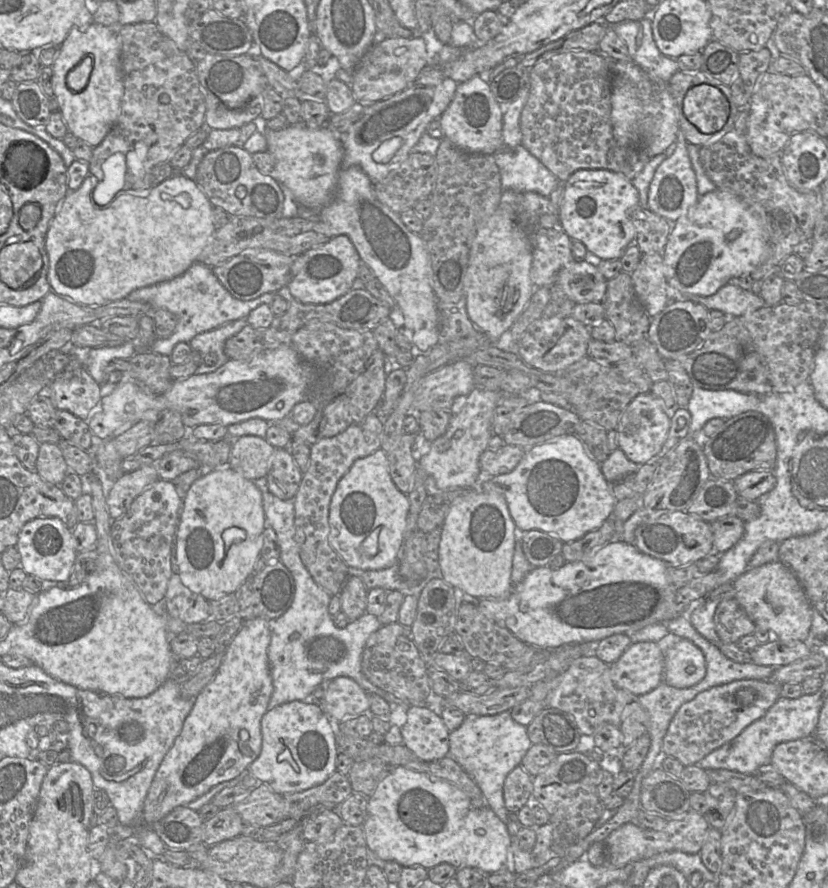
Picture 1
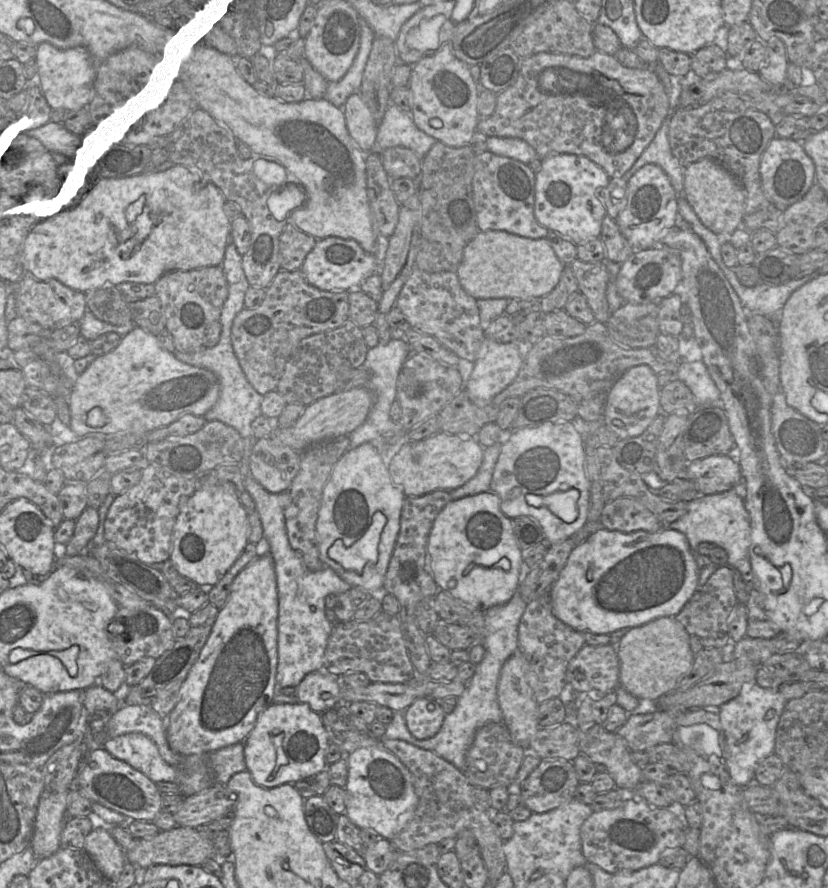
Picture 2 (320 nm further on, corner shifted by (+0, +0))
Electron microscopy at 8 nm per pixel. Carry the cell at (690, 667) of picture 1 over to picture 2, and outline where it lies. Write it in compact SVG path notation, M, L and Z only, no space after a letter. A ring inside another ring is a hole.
M661 617L642 626L629 629L616 645L620 661L620 685L639 700L657 701L676 687L692 668L695 655L690 648L690 635L675 617Z

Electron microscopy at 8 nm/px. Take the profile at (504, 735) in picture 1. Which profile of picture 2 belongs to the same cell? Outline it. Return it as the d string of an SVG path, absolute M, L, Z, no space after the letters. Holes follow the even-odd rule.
M517 589L508 602L484 611L485 630L482 645L485 648L485 655L476 664L475 673L466 683L464 692L457 698L456 707L451 713L445 715L443 724L435 736L429 739L416 739L407 728L404 711L395 711L392 721L386 726L384 737L404 740L422 749L430 750L464 772L466 755L473 744L477 730L488 723L503 721L497 686L504 663L518 649L518 627L526 606L527 602Z

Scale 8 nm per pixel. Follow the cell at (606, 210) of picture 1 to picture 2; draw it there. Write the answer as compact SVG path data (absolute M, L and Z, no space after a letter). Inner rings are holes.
M554 154L541 160L541 169L535 177L534 215L543 227L565 237L575 245L600 237L602 221L607 215L603 203L603 190L610 180L601 167L585 156Z

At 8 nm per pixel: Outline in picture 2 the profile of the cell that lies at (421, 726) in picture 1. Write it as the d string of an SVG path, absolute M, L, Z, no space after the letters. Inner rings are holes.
M431 696L417 698L404 711L407 728L416 739L435 736L443 724L445 715L441 700Z

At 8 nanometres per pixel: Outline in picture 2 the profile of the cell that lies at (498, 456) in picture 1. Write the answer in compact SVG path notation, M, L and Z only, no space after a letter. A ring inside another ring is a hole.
M440 431L424 440L403 444L391 459L388 471L406 497L419 497L436 490L452 491L475 476L482 463L483 450L475 437L461 438Z

